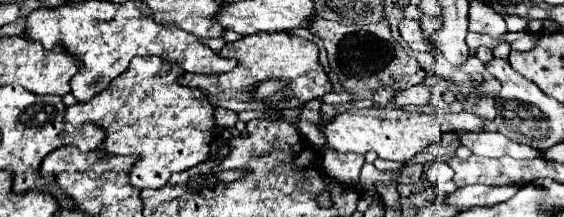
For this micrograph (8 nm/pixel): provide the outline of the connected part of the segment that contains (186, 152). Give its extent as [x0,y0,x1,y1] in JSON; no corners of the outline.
[63,56,221,190]

